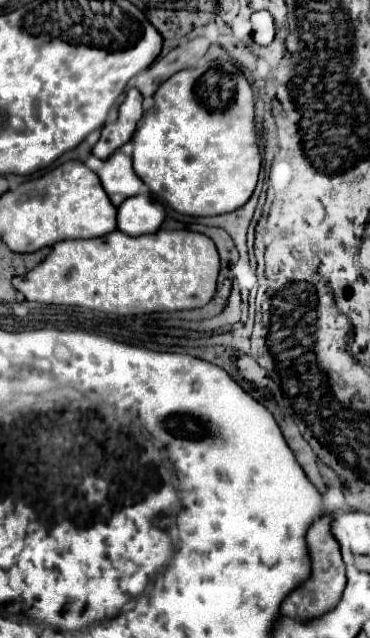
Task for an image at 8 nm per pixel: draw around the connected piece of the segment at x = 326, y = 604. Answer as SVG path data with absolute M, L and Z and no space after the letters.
M323 516L317 522L313 522L307 532L307 544L309 544L309 554L311 554L311 562L313 562L313 572L311 572L311 578L305 584L301 584L297 590L293 590L281 604L281 614L287 618L301 620L301 622L321 618L323 614L331 612L343 596L347 576L345 576L345 564L341 558L341 548L331 532L331 522L333 522L333 516Z

